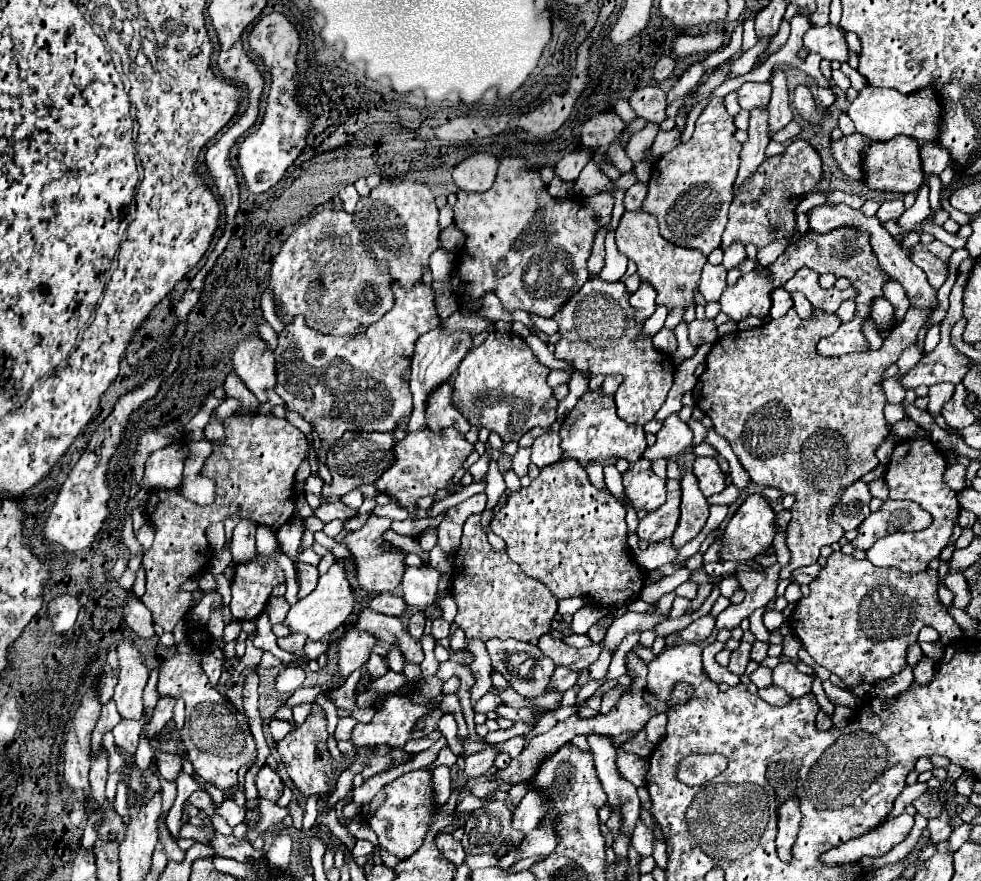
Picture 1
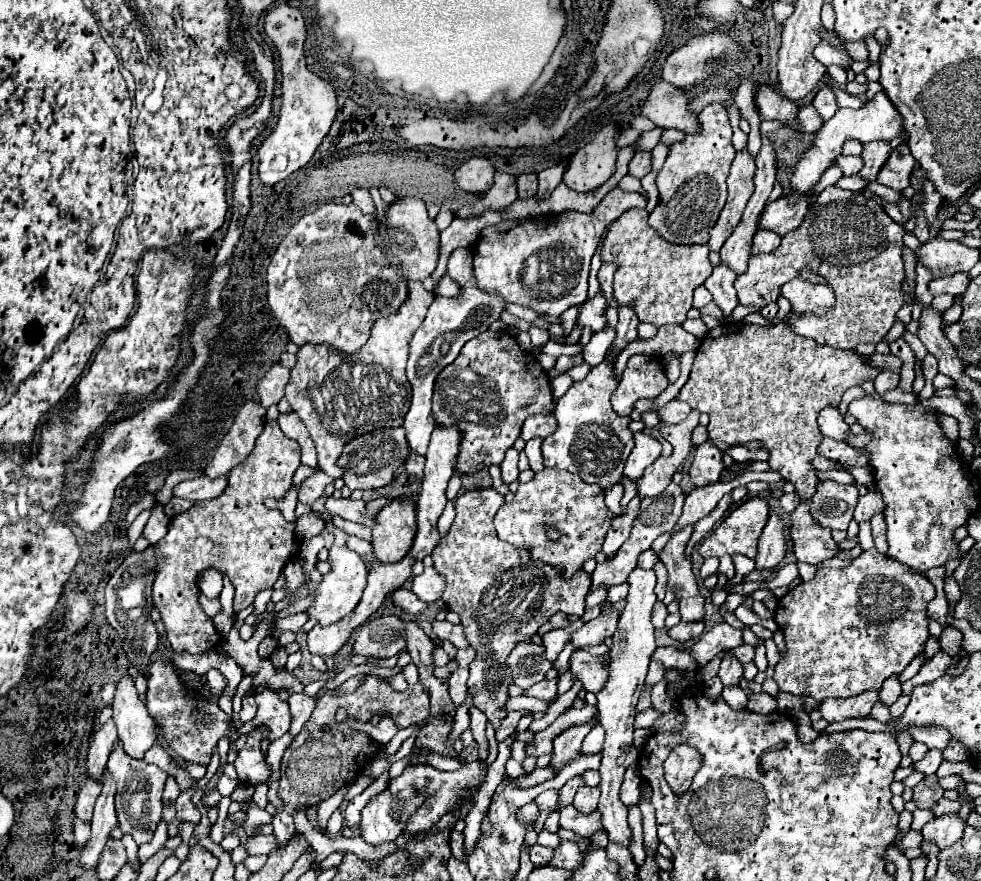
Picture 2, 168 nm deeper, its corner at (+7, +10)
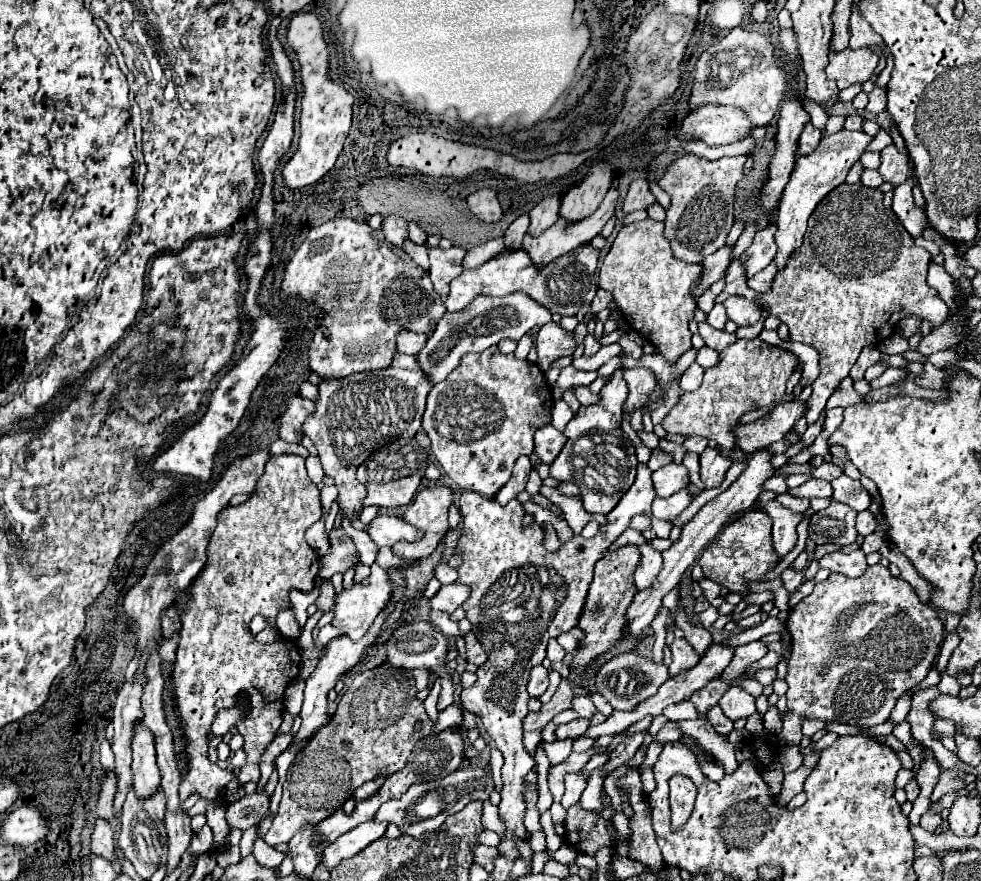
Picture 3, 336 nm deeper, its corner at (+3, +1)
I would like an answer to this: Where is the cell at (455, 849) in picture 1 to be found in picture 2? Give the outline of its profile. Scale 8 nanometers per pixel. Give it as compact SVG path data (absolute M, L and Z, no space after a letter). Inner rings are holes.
M456 830L450 832L450 850L452 850L454 858L462 860L462 856L464 856L464 836L462 836L462 832L456 832Z

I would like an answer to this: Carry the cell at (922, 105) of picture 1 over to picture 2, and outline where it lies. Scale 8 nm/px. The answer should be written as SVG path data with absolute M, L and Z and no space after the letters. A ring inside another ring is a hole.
M880 90L872 100L866 100L864 106L858 108L858 110L854 110L854 108L840 108L828 122L822 124L822 128L820 128L820 132L818 132L818 136L814 140L814 146L806 154L802 154L794 174L790 178L794 202L796 202L796 198L800 198L804 194L810 194L810 188L820 180L822 172L828 166L836 164L836 156L842 152L844 140L856 138L860 142L872 142L872 140L890 142L890 140L898 138L902 132L904 132L904 118L896 110L896 106L890 102L890 98L884 94L884 90Z

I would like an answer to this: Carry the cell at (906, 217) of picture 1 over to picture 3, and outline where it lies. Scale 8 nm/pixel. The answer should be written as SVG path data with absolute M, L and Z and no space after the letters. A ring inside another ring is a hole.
M842 183L824 197L824 203L816 207L812 219L808 219L808 231L802 247L792 255L788 267L780 271L772 283L772 291L758 295L758 301L768 303L770 315L776 315L788 325L790 340L814 347L822 357L820 375L812 383L812 397L808 399L808 425L816 423L826 407L826 401L836 387L848 377L862 347L878 345L896 331L900 319L916 313L928 319L932 327L940 327L948 317L948 305L926 283L930 265L930 253L916 247L900 219L890 207L884 207L884 193L880 189L864 187L862 183Z

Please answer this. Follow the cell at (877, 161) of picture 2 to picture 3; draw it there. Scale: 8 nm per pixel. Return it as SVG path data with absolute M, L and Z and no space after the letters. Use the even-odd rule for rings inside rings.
M894 143L888 145L882 153L882 165L880 165L880 175L888 181L888 183L894 183L894 185L900 185L904 183L908 177L914 177L914 171L912 171L912 165L910 165L910 157L906 151L900 151Z

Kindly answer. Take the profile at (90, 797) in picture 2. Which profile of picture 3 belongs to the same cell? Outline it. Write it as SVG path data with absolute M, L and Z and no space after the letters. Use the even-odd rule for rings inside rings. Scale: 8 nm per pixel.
M96 819L96 829L92 833L92 853L100 855L108 861L116 859L116 845L114 845L114 831L108 821Z

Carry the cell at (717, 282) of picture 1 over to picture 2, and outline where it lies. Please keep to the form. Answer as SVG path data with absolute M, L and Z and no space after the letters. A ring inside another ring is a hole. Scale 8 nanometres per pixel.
M720 262L718 266L714 266L712 268L712 274L706 278L706 282L704 282L704 286L708 288L708 292L712 294L712 298L714 298L714 302L722 308L722 312L726 314L726 316L730 316L732 314L732 310L736 308L736 290L734 290L734 278L736 278L736 274L724 264L724 262Z

